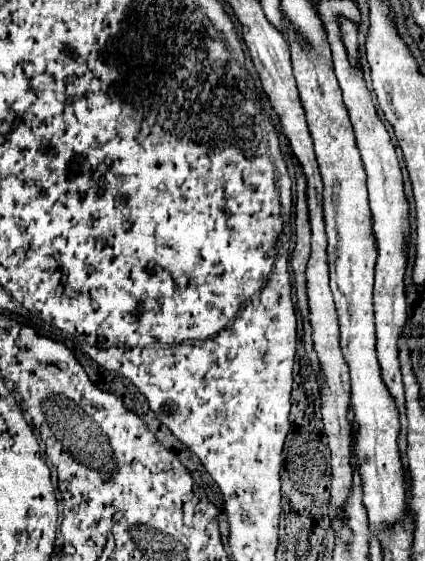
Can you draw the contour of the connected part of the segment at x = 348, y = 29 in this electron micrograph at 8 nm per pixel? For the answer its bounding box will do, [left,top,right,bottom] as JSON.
[340,19,358,61]

